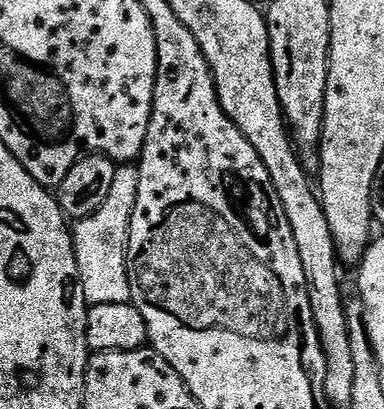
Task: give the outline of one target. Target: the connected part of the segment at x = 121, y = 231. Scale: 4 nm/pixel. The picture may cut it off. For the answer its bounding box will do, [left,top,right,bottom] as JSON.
[73,166,139,305]

